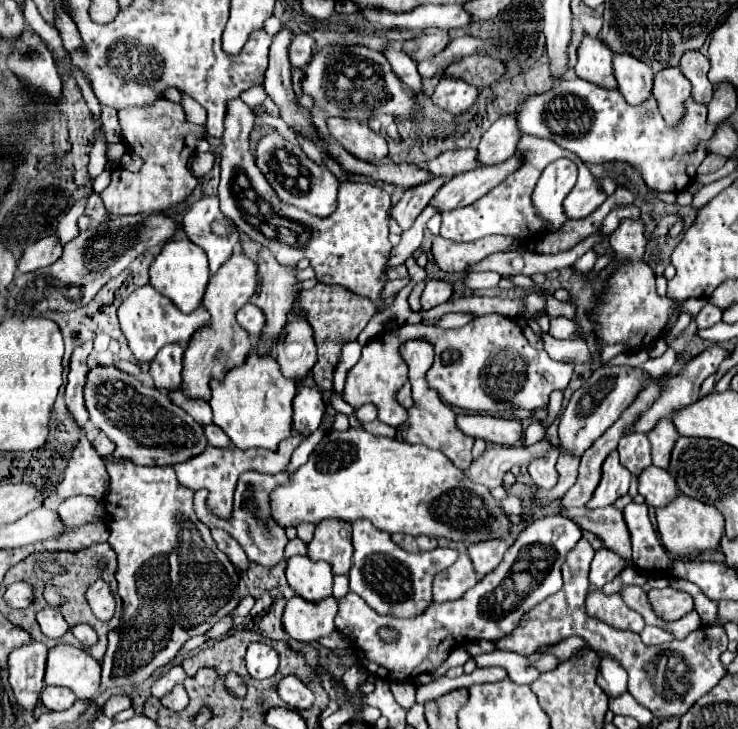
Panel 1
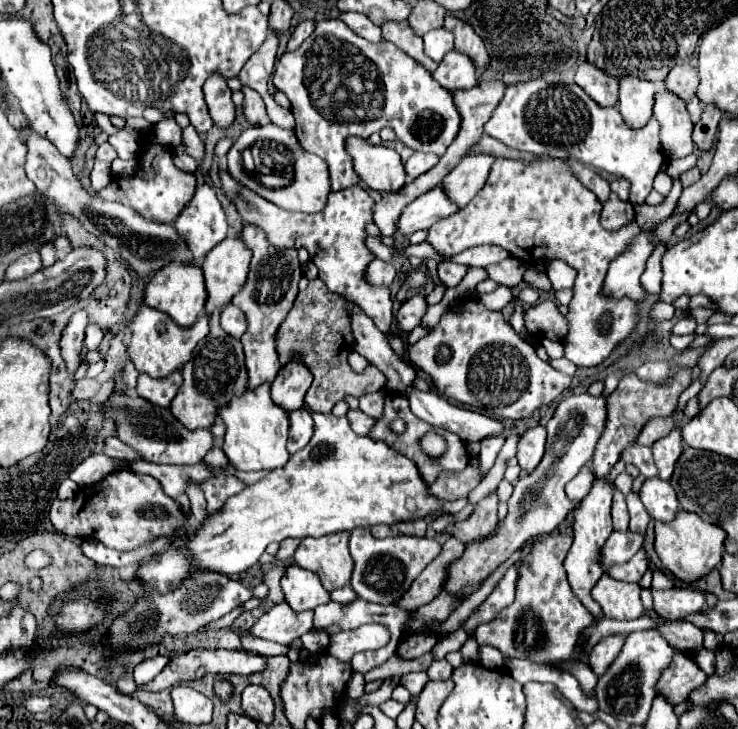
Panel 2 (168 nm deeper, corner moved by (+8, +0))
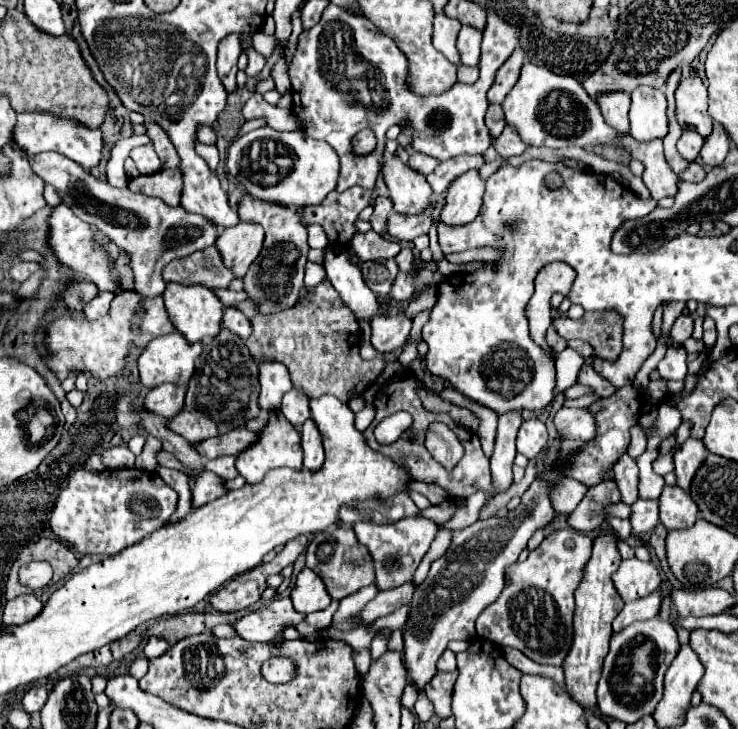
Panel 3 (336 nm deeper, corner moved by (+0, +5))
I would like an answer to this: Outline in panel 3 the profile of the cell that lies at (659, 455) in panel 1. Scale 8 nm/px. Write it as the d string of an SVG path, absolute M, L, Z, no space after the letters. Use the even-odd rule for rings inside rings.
M688 437L676 451L674 451L674 473L676 473L676 479L678 479L678 485L682 489L688 491L690 487L690 481L696 473L696 469L702 465L704 457L708 455L708 451L704 449L704 443L700 439L692 439Z

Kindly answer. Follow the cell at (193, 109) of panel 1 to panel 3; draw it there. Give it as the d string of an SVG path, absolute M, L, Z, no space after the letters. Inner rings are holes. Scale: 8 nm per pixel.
M196 141L196 153L208 163L208 167L214 171L218 165L218 149L216 145L206 145L206 143L200 143Z

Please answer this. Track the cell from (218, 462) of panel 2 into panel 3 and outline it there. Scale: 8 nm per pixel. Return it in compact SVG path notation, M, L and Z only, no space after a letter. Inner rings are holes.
M230 455L228 457L216 457L216 459L206 461L206 469L214 471L216 475L220 475L224 479L234 479L234 477L238 477L234 461L236 461L236 457L230 457Z

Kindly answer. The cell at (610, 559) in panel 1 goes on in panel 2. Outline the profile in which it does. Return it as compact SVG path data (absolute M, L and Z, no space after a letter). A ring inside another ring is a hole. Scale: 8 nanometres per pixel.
M630 528L624 532L620 530L612 532L608 542L604 544L604 554L602 554L604 570L608 570L608 566L612 564L628 562L642 548L642 542L644 542L644 534L632 532Z

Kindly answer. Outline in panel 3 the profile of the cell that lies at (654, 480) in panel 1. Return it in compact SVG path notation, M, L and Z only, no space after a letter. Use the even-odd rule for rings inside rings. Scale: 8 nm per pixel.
M664 485L660 495L660 521L666 529L686 529L698 519L698 507L678 485Z

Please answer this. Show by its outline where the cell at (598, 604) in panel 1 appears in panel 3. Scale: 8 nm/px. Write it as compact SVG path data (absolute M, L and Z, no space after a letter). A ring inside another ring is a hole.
M636 557L622 561L618 571L612 575L612 581L624 603L650 595L650 591L656 591L662 583L654 563L644 563Z

